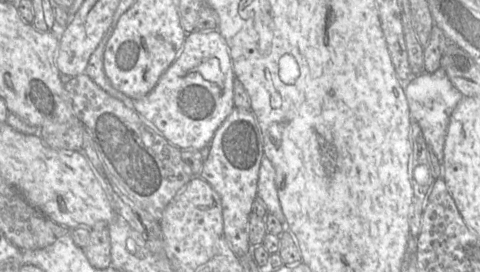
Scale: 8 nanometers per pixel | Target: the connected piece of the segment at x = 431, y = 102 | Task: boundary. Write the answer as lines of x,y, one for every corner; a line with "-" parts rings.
442,67
434,73
418,75
410,81
404,93
411,119
419,124
427,145
435,153
443,170
444,144
450,116
463,95
454,87

